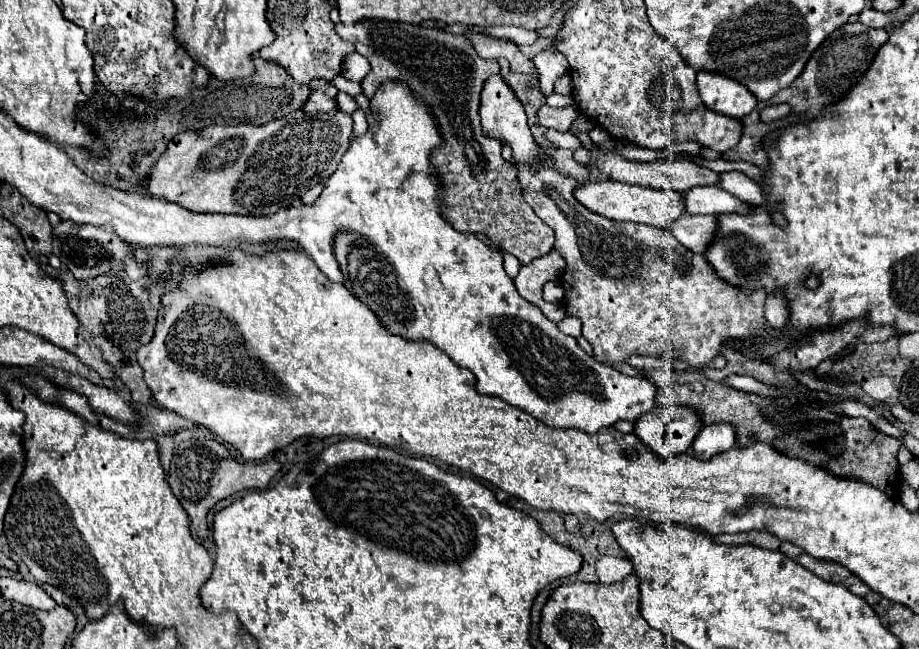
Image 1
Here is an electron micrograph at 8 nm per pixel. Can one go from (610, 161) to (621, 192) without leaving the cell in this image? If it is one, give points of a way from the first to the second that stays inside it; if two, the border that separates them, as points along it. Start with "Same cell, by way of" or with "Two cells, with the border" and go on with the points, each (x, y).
Two cells, with the border (610, 180), (617, 180), (623, 183), (630, 183), (631, 185), (642, 185), (645, 187), (655, 189), (674, 189), (677, 191), (682, 191), (683, 193)

